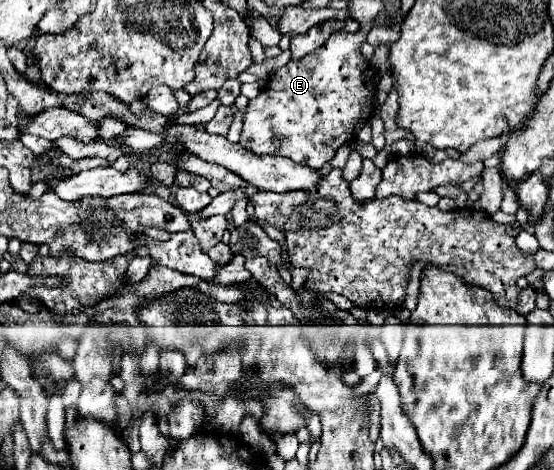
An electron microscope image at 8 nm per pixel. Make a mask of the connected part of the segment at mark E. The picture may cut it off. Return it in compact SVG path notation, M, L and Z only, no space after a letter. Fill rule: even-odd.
M363 20L359 32L355 34L333 32L317 52L307 54L299 62L289 62L283 68L279 68L271 76L269 84L259 92L259 96L249 100L249 106L241 110L243 132L239 144L251 152L279 154L311 168L321 168L323 164L331 162L337 148L355 140L359 130L365 122L371 120L375 110L375 74L359 50L369 30L371 22Z

